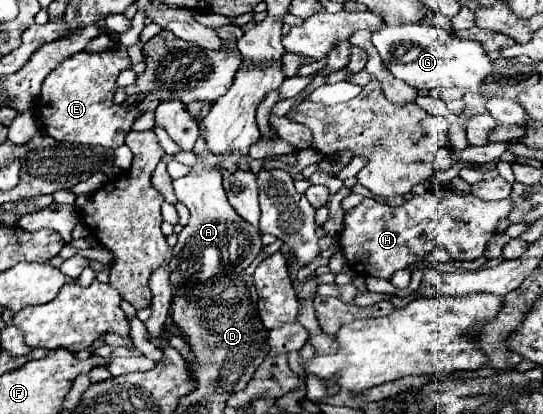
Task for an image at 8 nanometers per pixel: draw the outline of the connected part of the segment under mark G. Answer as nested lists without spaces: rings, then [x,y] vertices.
[[[426,23],[400,27],[384,25],[380,31],[372,33],[372,43],[388,71],[414,89],[460,89],[480,93],[480,81],[492,73],[492,63],[480,41],[458,39],[446,29],[436,29]]]

